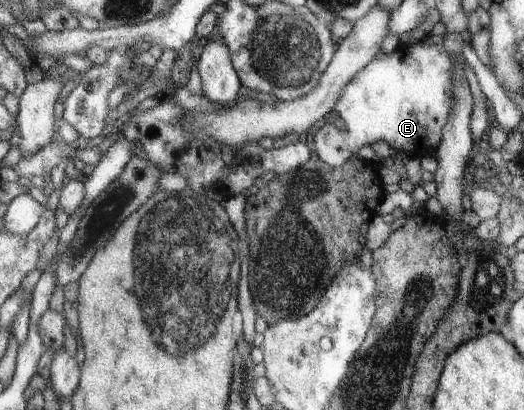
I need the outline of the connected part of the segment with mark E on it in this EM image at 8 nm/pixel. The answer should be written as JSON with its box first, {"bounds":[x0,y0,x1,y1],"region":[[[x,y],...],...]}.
{"bounds":[313,33,453,167],"region":[[[429,33],[415,44],[398,45],[391,53],[379,51],[347,81],[341,97],[331,105],[331,111],[339,115],[345,129],[337,129],[332,124],[324,124],[318,129],[313,136],[316,154],[321,161],[329,163],[329,167],[341,167],[363,145],[382,140],[397,153],[407,153],[418,158],[433,156],[453,106],[452,76],[453,69],[449,70],[449,55],[444,49],[442,36]]]}

